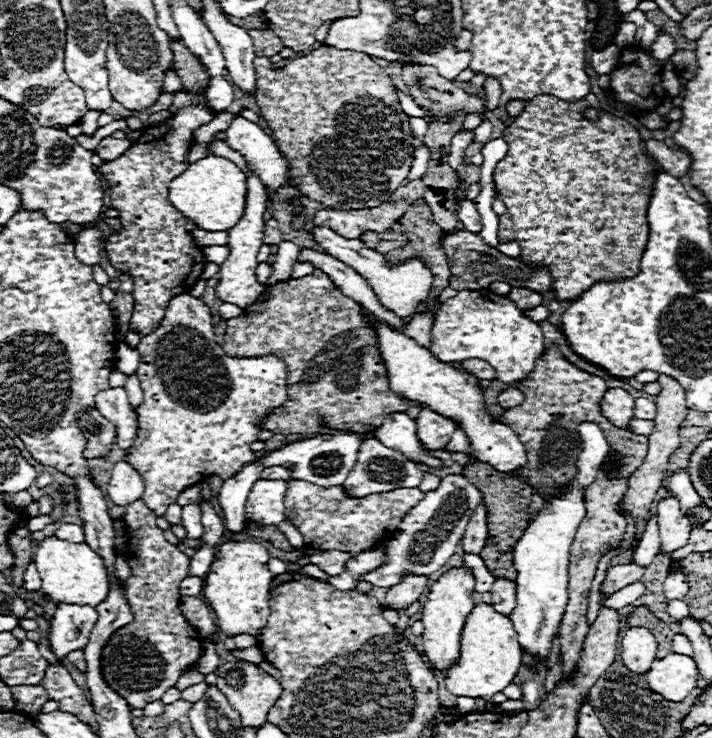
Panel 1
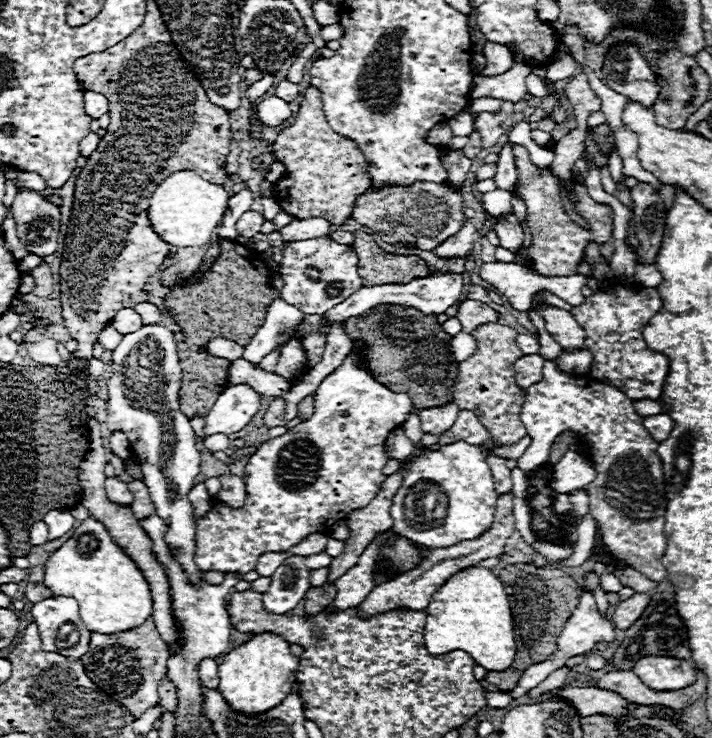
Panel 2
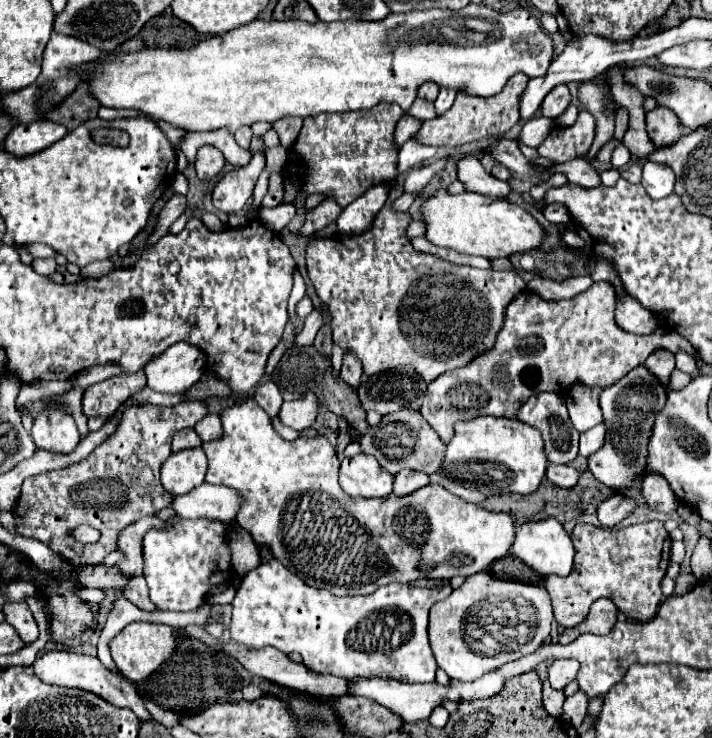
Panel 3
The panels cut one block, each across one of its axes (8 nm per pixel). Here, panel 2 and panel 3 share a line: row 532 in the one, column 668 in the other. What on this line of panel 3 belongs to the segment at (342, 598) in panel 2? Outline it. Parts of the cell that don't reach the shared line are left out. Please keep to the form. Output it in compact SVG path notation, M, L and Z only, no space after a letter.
M674 370L672 374L670 374L670 382L668 382L668 390L682 390L688 382L692 380L692 376L690 374L686 374L686 372L680 372L680 370Z

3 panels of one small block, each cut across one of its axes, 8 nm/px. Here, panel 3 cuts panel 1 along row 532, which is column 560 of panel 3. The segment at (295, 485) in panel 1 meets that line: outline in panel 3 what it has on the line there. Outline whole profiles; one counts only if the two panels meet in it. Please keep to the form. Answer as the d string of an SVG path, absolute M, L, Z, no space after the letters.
M594 282L586 292L560 302L546 302L538 294L524 290L508 308L504 326L488 352L476 356L464 368L444 372L428 384L422 416L438 432L440 440L448 444L458 420L472 420L476 416L504 416L512 418L518 406L532 396L532 392L568 392L576 382L588 386L608 388L620 376L626 376L658 348L696 354L694 346L678 332L656 328L648 336L636 336L622 330L614 320L616 292L610 282Z

